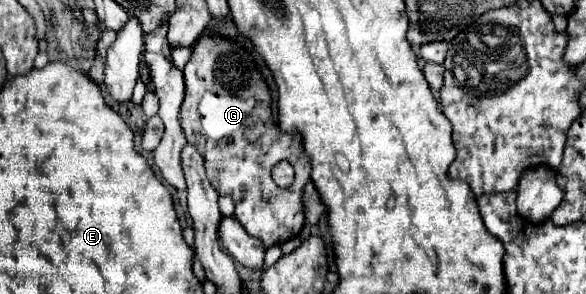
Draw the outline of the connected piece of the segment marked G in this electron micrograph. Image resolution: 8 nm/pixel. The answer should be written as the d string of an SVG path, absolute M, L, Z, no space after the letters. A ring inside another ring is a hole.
M201 36L195 46L191 60L187 62L185 70L185 100L181 104L181 128L189 144L193 144L205 158L205 170L209 182L215 186L219 196L231 196L235 202L235 218L241 226L253 236L263 242L265 248L275 244L283 244L295 238L305 222L303 216L303 186L309 182L311 164L307 164L307 156L299 148L299 136L291 136L279 132L271 116L271 96L263 76L255 70L251 56L241 50L241 46L219 38L219 36ZM281 160L287 160L295 168L295 182L289 188L279 188L273 178L271 170Z

